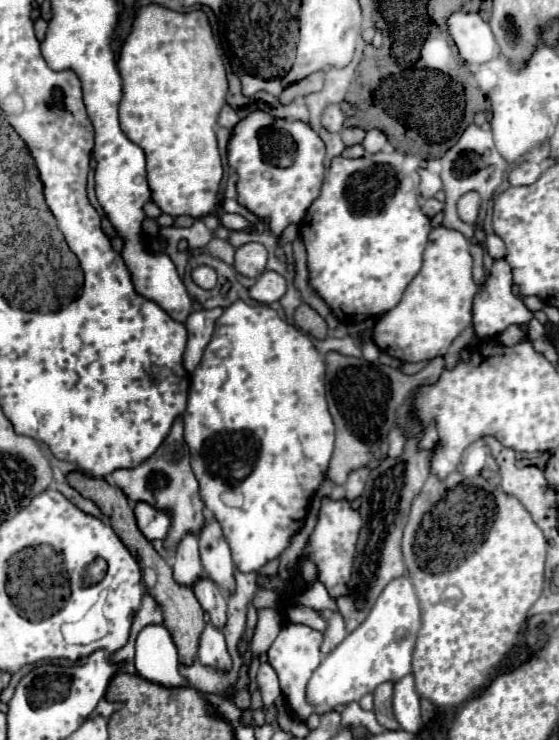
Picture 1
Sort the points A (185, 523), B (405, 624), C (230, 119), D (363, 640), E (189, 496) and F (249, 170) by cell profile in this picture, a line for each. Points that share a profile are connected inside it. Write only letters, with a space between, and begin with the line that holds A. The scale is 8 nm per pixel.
A E
B D
C
F

